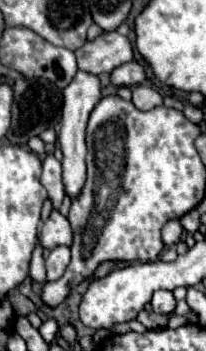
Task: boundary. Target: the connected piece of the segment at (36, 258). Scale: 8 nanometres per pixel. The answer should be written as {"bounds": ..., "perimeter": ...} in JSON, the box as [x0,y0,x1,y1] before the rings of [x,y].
{"bounds":[31,243,45,283],"perimeter":[[[37,243],[37,247],[33,249],[33,259],[31,259],[31,279],[37,283],[45,283],[45,263],[43,263],[43,253],[45,249],[41,247],[41,243]]]}

